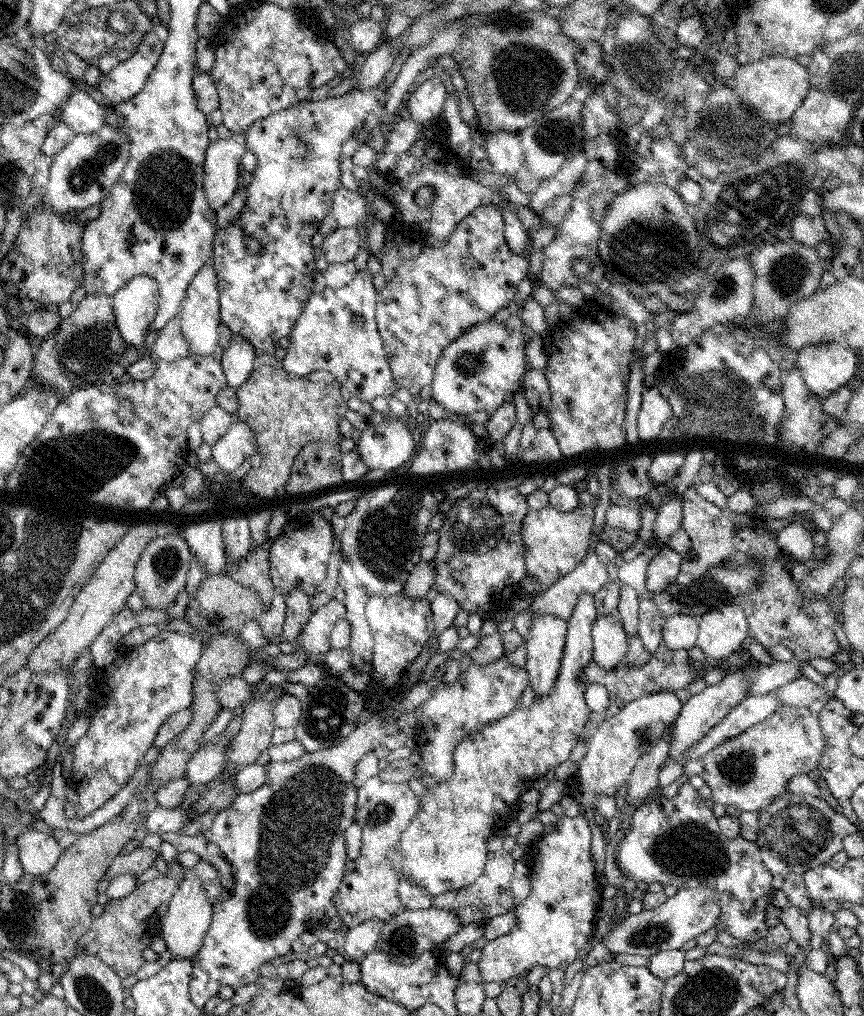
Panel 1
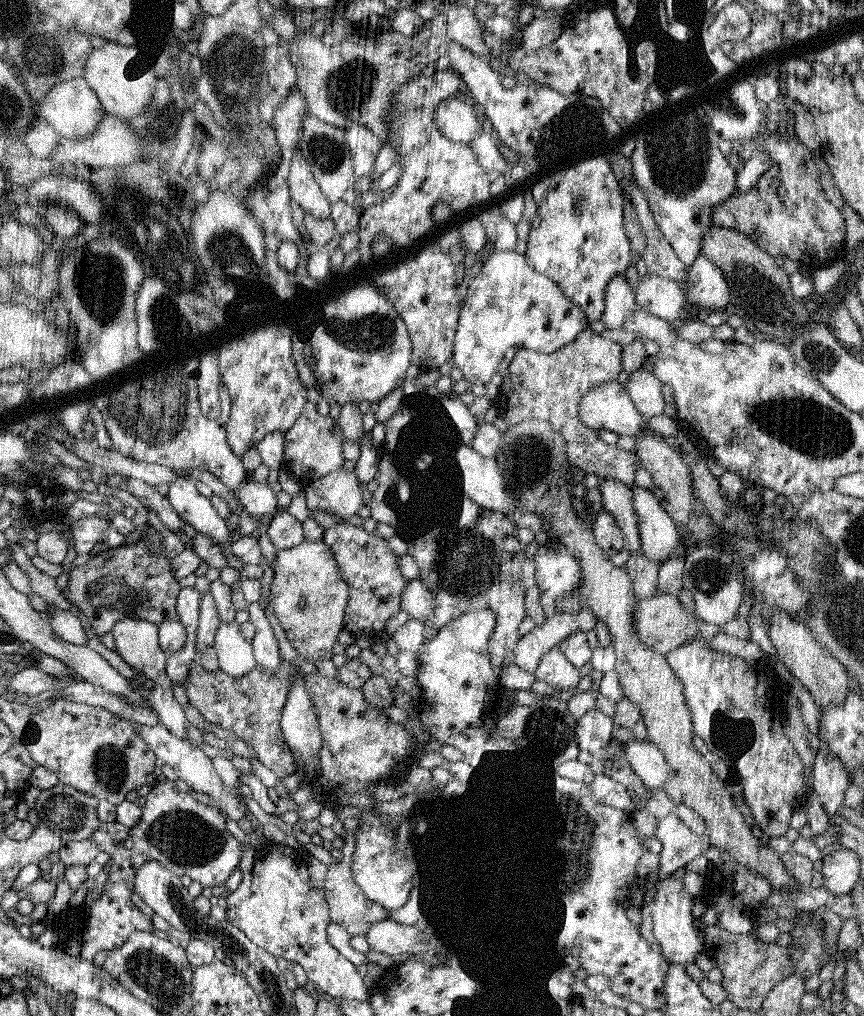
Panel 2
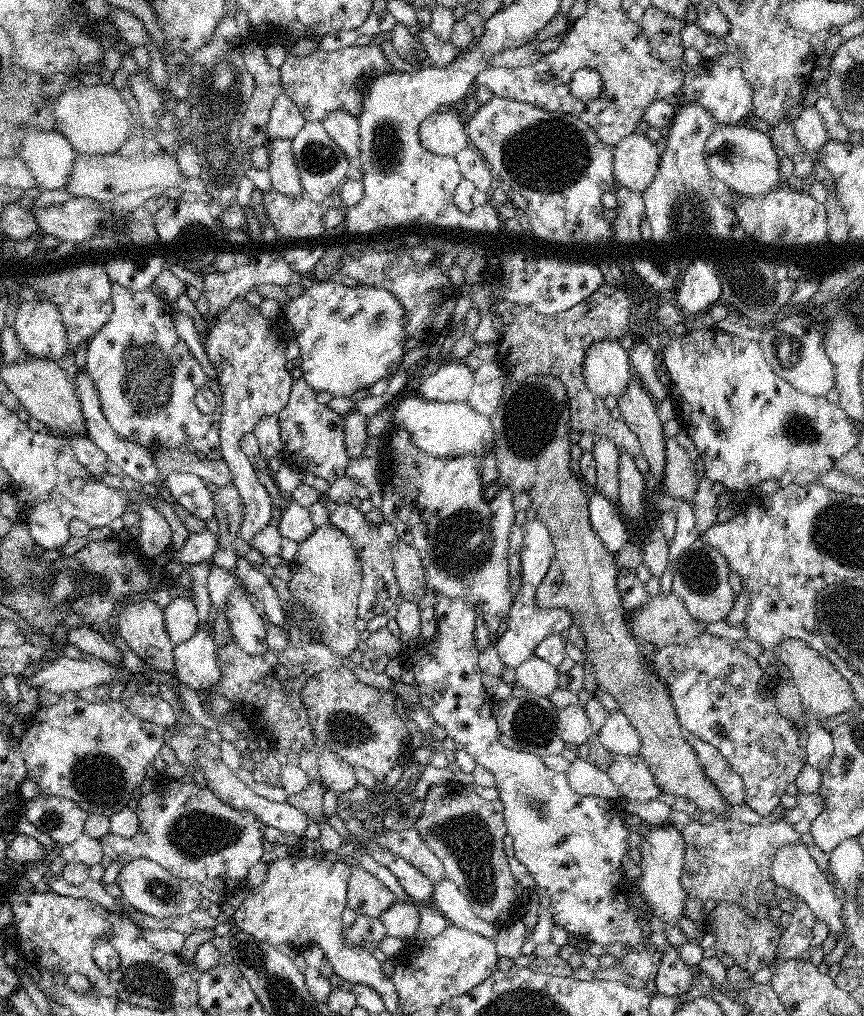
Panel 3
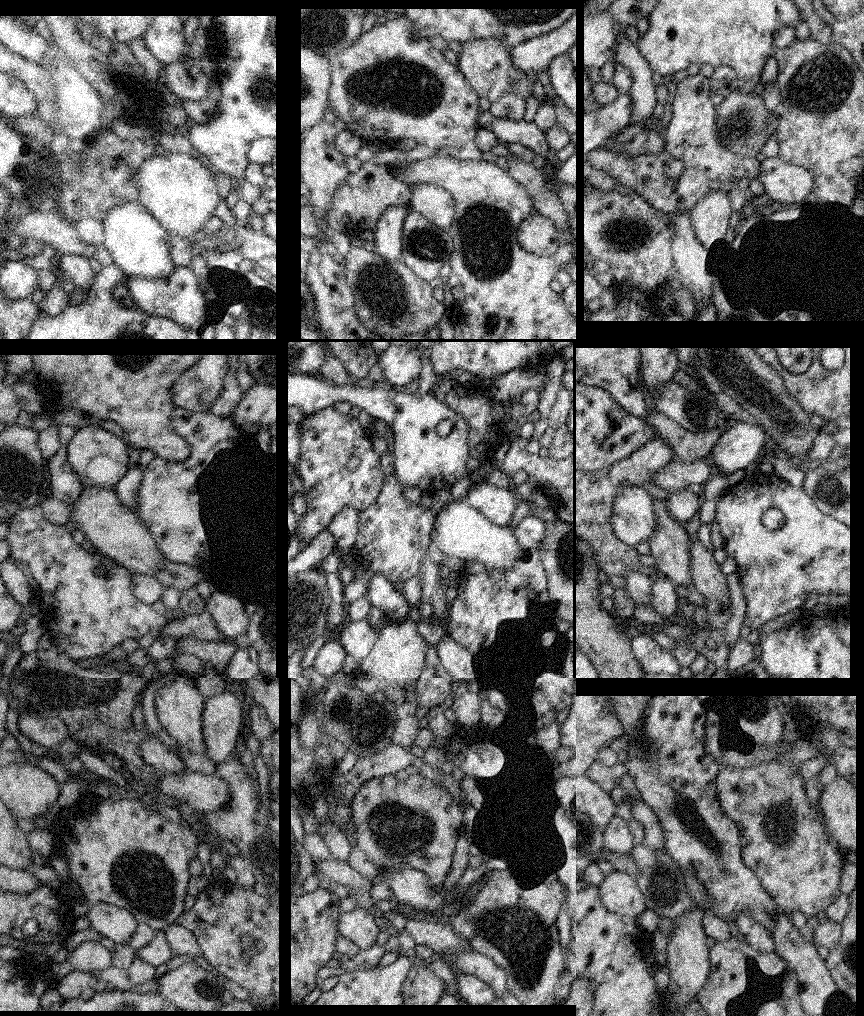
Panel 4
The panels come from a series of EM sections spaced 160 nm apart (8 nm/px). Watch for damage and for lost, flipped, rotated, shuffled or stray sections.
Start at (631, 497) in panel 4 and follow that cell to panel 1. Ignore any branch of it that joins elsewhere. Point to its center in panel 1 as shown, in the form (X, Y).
(229, 453)

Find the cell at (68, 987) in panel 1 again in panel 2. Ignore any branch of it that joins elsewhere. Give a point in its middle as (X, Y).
(782, 1007)

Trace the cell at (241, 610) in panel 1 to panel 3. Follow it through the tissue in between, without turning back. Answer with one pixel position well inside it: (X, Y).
(664, 621)

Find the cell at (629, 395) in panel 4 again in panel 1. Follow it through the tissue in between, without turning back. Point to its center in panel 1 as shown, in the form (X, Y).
(298, 151)

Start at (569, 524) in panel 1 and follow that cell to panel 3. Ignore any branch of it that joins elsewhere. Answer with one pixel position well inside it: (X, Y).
(326, 579)

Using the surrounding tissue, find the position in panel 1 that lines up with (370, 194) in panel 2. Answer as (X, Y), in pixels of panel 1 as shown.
(500, 175)

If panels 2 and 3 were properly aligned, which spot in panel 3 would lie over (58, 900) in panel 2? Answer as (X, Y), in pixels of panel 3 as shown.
(52, 918)

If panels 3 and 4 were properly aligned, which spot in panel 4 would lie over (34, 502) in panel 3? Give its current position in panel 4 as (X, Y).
(70, 616)

